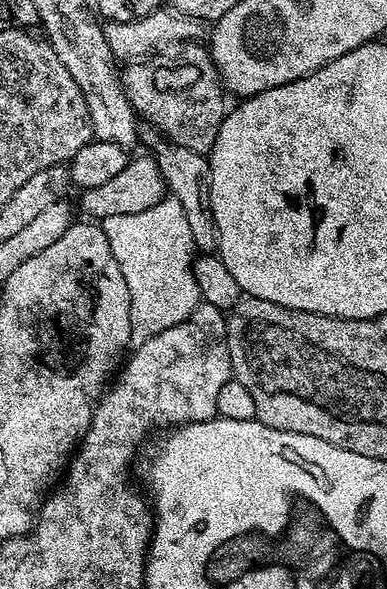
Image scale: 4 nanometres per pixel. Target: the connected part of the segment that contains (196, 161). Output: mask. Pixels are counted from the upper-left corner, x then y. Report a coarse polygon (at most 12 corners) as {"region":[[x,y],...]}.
{"region":[[154,129],[141,135],[193,241],[216,250],[211,160]]}

